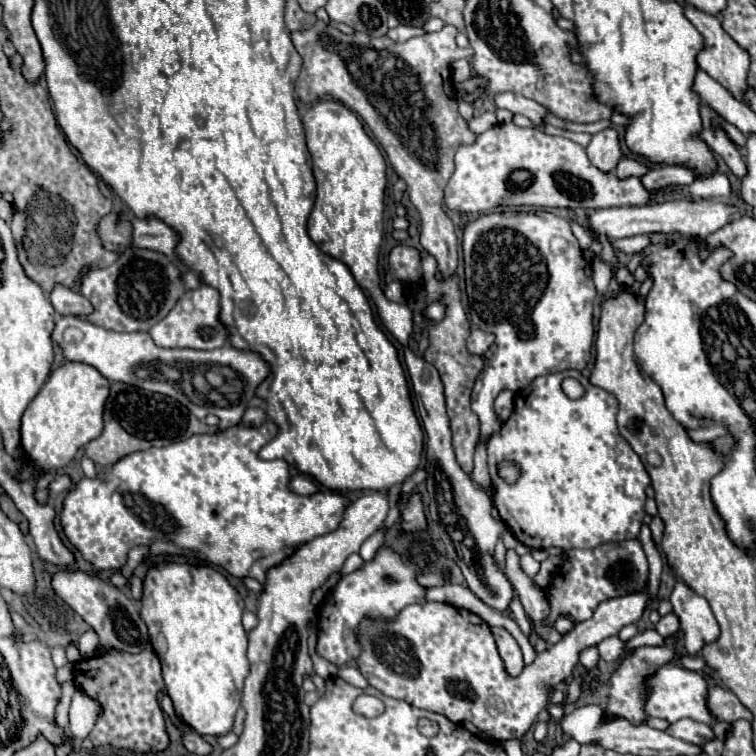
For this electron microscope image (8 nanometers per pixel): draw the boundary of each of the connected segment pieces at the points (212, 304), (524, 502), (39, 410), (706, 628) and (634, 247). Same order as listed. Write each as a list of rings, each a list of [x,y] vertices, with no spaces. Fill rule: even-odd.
[[[199,286],[195,290],[187,290],[175,304],[175,308],[155,324],[149,334],[153,342],[161,348],[197,348],[197,350],[213,350],[221,348],[227,342],[227,330],[219,322],[219,292],[211,286]]]
[[[577,370],[535,378],[525,390],[519,390],[515,394],[513,414],[495,434],[495,438],[489,438],[487,442],[487,462],[493,482],[495,506],[501,514],[501,520],[511,528],[513,536],[519,542],[531,548],[557,546],[561,550],[571,550],[595,548],[605,542],[633,540],[639,536],[645,516],[645,488],[651,480],[643,468],[641,458],[619,436],[615,412],[615,398],[609,392],[589,384],[589,380]],[[565,378],[579,380],[585,388],[585,394],[577,400],[571,400],[561,388],[561,382]],[[503,460],[515,462],[519,466],[517,482],[507,484],[499,476],[497,464]]]
[[[67,360],[51,372],[39,394],[27,406],[21,420],[21,448],[33,460],[33,466],[21,468],[21,480],[31,482],[41,472],[55,472],[67,466],[81,446],[103,432],[103,408],[109,388],[111,382],[89,364]]]
[[[677,582],[671,592],[673,612],[681,620],[683,648],[689,656],[697,656],[705,644],[719,638],[719,624],[707,604],[707,600],[695,594],[685,582]]]
[[[633,236],[633,238],[623,238],[623,240],[615,240],[613,246],[623,250],[623,252],[629,252],[629,254],[635,254],[635,252],[641,252],[643,248],[647,248],[651,244],[651,238],[647,236]]]

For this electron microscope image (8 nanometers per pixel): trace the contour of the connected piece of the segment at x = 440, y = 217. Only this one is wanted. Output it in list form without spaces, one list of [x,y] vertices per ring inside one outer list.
[[[317,20],[307,30],[291,32],[293,46],[303,58],[303,66],[295,82],[297,98],[303,104],[311,104],[323,96],[333,96],[335,100],[339,100],[341,104],[345,104],[365,120],[373,136],[385,148],[393,170],[399,174],[399,178],[405,180],[411,204],[419,210],[421,216],[421,246],[437,258],[439,270],[443,272],[445,278],[449,278],[457,270],[457,236],[453,230],[453,222],[443,210],[443,188],[455,170],[453,158],[457,148],[473,144],[477,140],[477,136],[469,130],[467,120],[463,120],[463,116],[457,110],[457,100],[451,82],[451,62],[472,58],[474,52],[472,48],[469,50],[459,48],[455,44],[455,34],[457,34],[455,26],[445,26],[439,32],[415,36],[399,44],[393,42],[389,36],[373,38],[363,32],[343,34],[341,30],[323,20]]]

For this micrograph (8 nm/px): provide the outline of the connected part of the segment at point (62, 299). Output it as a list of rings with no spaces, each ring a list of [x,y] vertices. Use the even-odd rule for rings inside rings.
[[[63,286],[53,288],[51,304],[61,316],[89,316],[93,312],[91,302],[83,294]]]

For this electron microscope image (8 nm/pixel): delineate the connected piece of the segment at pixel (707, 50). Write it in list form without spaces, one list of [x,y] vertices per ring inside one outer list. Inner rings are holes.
[[[681,2],[681,6],[683,6],[685,16],[695,24],[695,28],[699,30],[699,34],[705,40],[703,50],[699,50],[699,54],[697,54],[699,68],[703,68],[709,76],[713,76],[717,82],[721,82],[735,98],[741,100],[741,94],[747,88],[747,70],[749,70],[747,52],[743,52],[737,46],[737,42],[721,28],[721,20],[717,16],[711,16],[711,14],[707,14],[707,12],[703,12],[703,10],[695,8],[695,6],[689,6],[687,2]]]

